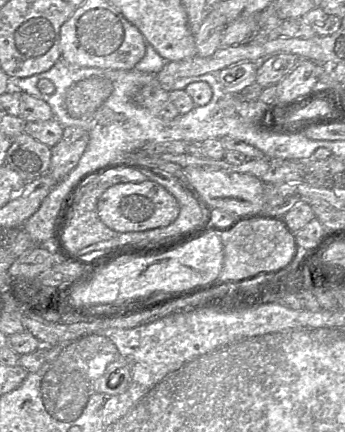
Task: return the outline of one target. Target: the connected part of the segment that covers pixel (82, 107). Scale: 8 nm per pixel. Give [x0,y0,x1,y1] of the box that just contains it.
[65,77,113,118]

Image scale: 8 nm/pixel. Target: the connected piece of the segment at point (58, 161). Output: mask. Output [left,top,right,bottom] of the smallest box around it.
[48,127,89,183]

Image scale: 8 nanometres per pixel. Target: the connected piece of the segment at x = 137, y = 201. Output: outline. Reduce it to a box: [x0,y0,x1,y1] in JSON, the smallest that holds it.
[97,180,180,233]

